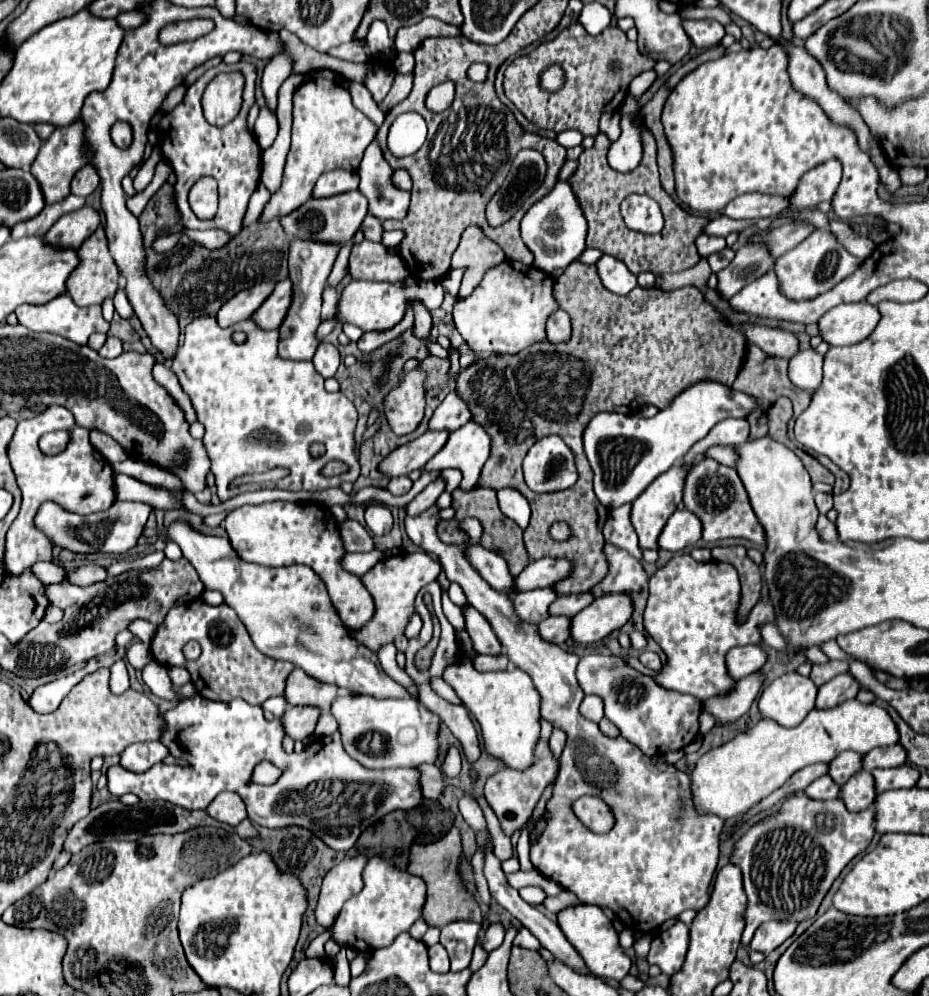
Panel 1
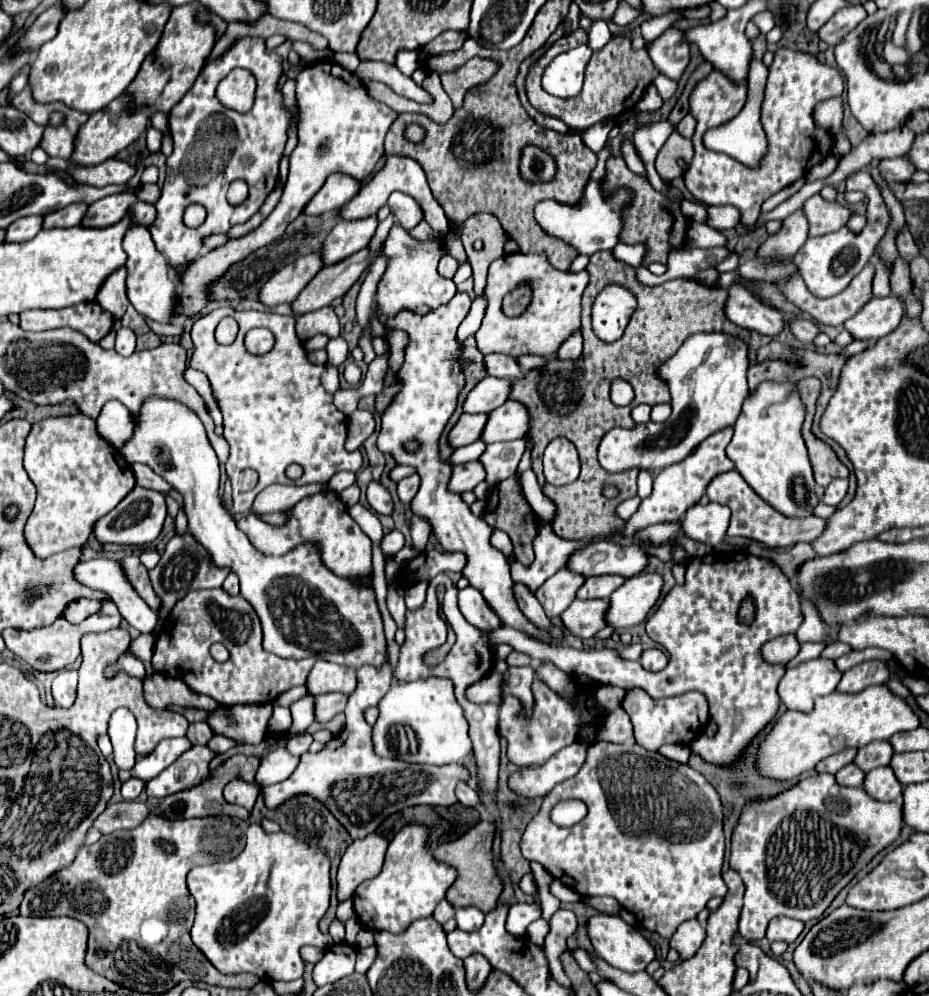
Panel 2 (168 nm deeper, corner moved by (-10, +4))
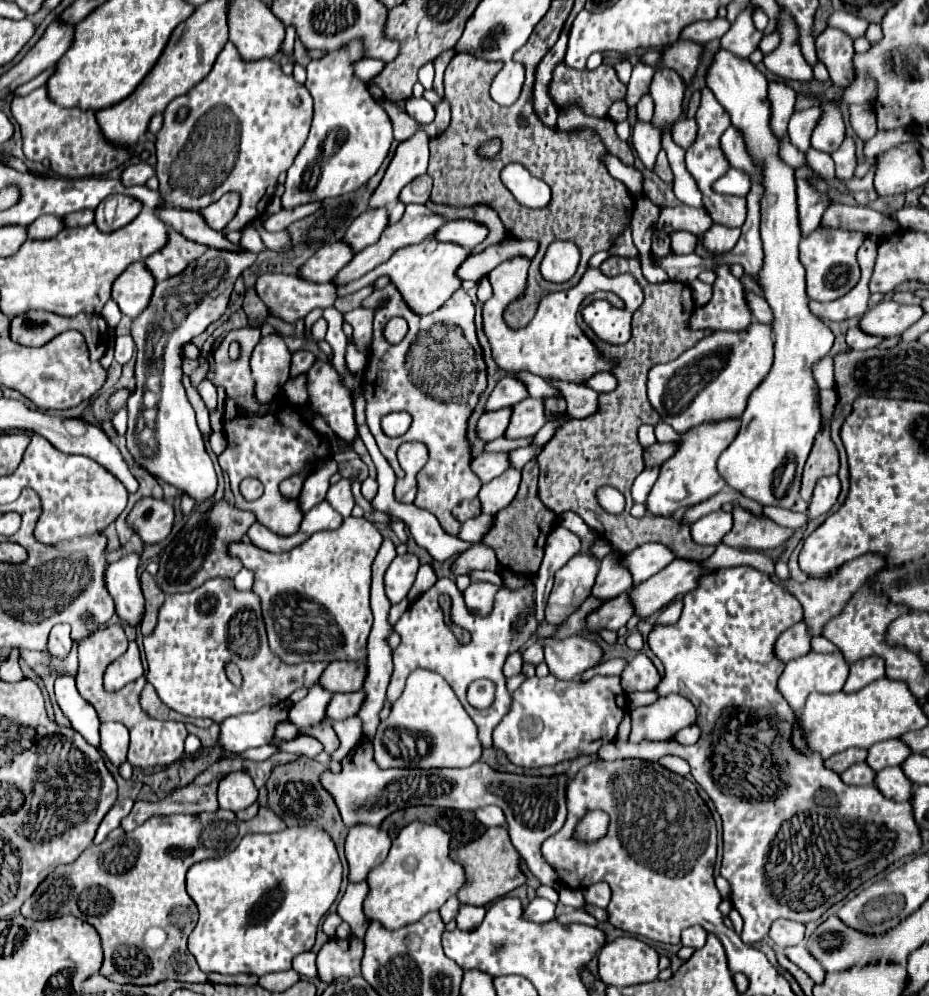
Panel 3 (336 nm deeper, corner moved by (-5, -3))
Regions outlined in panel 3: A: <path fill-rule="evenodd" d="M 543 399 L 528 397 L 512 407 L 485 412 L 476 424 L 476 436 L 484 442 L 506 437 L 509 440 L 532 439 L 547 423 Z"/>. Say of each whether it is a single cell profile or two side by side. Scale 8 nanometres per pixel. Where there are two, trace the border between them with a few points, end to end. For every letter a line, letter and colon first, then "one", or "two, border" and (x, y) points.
A: two, border (511, 407), (509, 421), (503, 431), (503, 436)

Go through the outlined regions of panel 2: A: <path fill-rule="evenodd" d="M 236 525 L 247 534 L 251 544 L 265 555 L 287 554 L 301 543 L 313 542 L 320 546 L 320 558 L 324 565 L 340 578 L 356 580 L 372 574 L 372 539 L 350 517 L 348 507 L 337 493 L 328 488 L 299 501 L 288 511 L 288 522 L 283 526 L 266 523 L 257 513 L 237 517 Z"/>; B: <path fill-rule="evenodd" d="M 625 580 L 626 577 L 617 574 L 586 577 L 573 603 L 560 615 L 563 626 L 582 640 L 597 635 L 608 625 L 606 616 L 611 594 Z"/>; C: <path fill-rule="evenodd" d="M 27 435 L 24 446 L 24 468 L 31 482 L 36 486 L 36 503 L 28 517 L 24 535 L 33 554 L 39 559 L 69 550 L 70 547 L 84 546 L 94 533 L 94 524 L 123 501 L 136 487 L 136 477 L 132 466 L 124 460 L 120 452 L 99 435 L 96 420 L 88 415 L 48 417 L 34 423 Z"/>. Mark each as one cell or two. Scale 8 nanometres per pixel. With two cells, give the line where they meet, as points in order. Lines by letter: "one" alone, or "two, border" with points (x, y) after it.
A: one
B: two, border (575, 598), (592, 598), (609, 598)
C: one

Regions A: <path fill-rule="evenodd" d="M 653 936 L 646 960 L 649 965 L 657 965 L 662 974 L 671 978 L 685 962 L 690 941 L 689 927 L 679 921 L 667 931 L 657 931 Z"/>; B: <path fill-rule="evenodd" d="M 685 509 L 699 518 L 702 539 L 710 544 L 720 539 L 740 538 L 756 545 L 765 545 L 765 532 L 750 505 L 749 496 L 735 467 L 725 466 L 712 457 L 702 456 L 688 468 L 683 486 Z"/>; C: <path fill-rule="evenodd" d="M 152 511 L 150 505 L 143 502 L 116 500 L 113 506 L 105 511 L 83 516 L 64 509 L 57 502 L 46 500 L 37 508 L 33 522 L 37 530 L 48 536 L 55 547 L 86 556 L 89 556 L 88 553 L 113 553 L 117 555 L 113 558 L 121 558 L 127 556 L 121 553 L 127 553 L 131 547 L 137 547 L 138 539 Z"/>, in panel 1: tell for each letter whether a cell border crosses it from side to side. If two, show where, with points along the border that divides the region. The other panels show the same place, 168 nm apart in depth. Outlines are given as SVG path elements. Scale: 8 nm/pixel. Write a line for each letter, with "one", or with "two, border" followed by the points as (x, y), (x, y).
A: one
B: one
C: one

